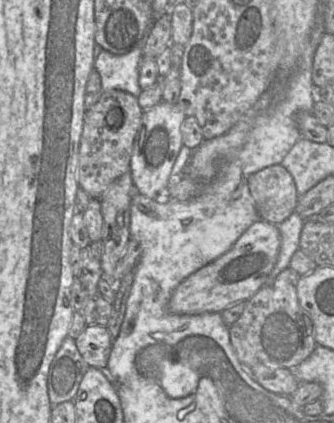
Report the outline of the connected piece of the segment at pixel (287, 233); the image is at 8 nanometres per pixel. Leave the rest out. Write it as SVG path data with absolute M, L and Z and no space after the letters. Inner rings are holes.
M294 212L278 225L281 237L279 256L266 283L272 282L280 272L289 266L291 257L299 249L300 233L304 221L297 212Z

